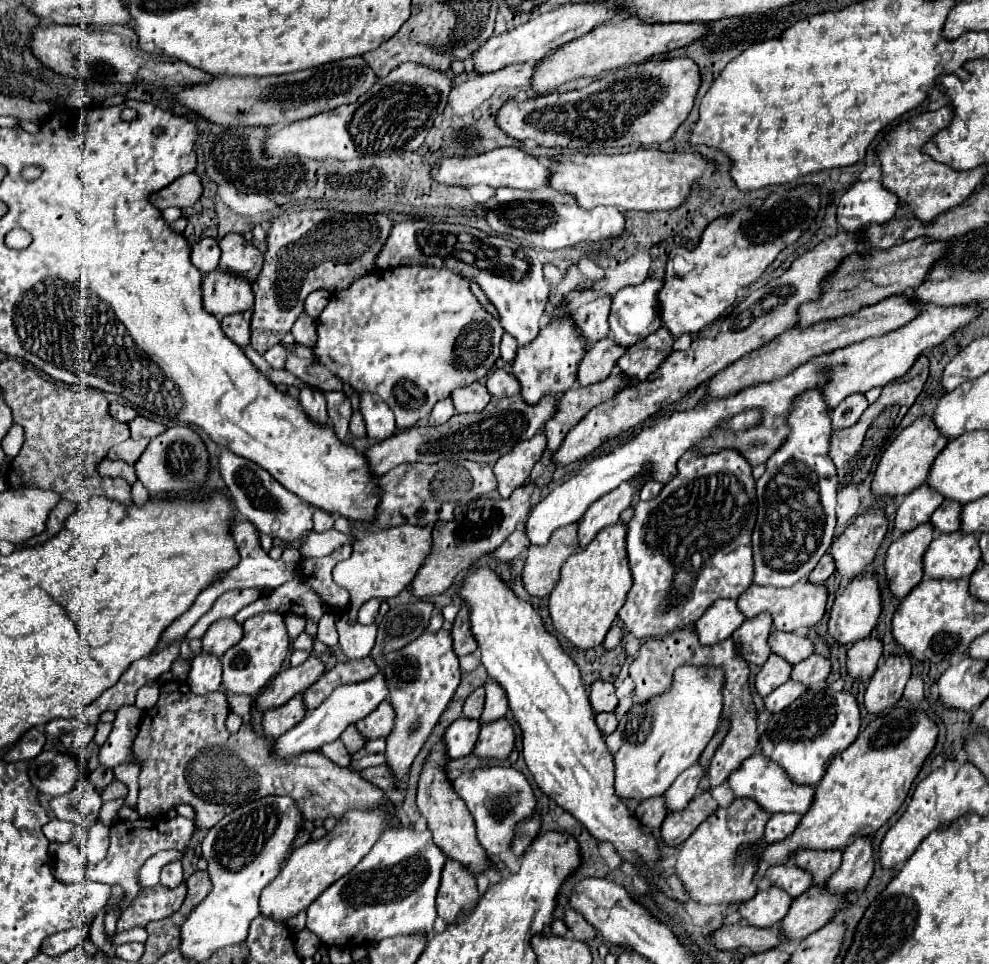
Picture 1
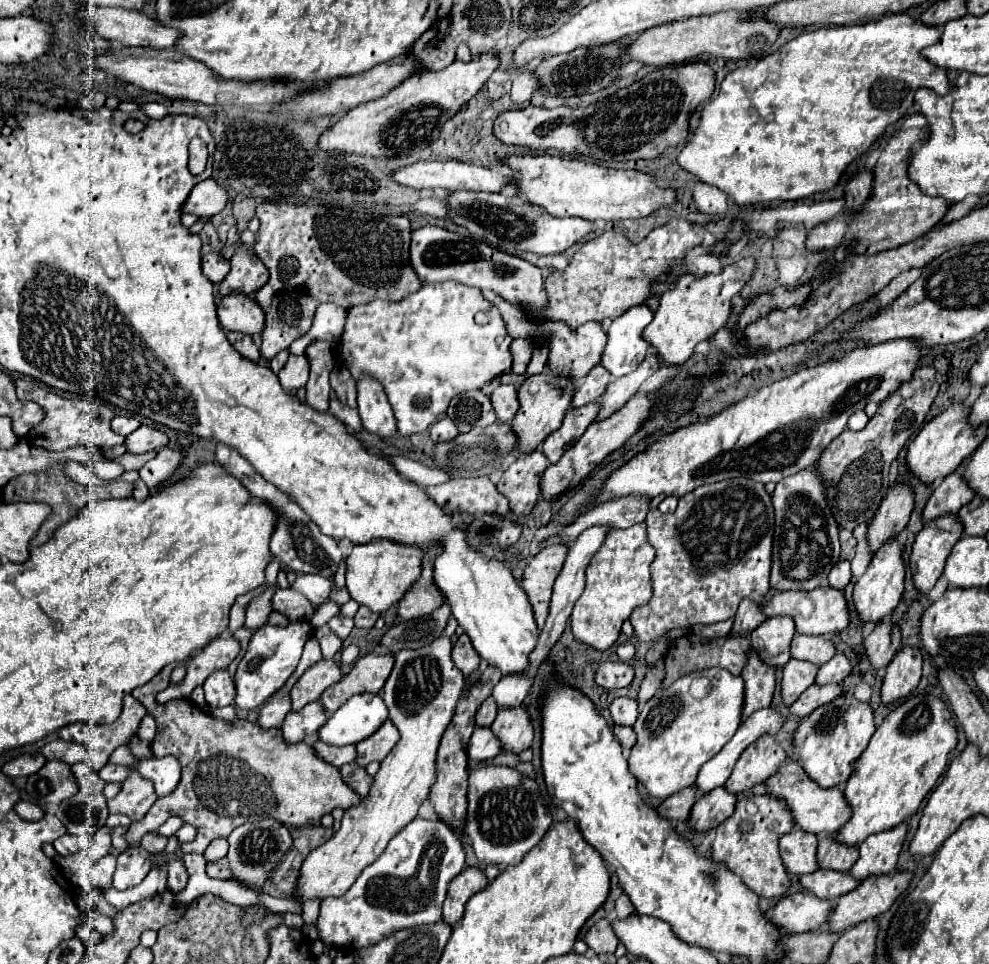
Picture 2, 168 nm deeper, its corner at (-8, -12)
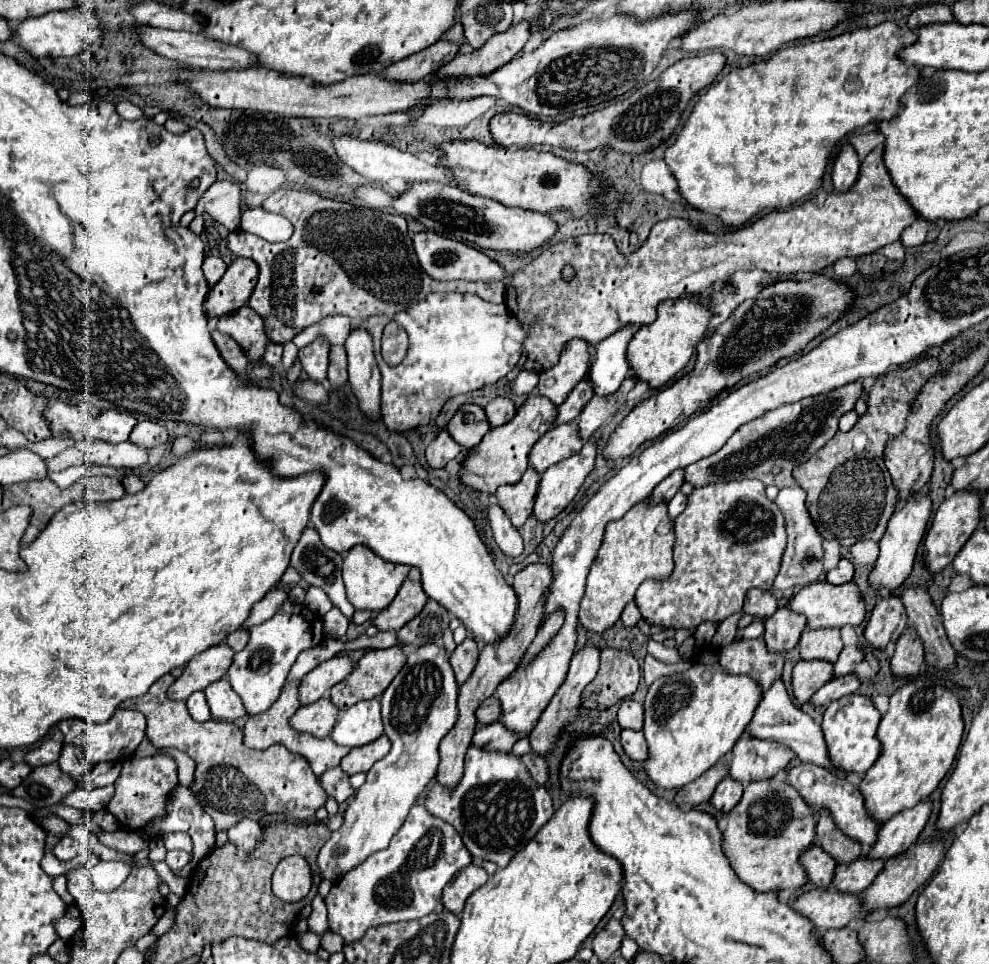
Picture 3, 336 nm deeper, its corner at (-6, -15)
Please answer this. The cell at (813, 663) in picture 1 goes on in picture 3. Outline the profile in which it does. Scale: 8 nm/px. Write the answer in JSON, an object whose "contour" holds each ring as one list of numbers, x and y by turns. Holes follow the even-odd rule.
{"contour":[[847,645,847,647,841,651,841,655,839,655,837,663,835,663,835,675,841,677,841,675,847,675,847,673,853,673,855,667,857,667,857,663,861,663,861,661,863,661,863,651,861,651,861,647,857,647,857,645]]}

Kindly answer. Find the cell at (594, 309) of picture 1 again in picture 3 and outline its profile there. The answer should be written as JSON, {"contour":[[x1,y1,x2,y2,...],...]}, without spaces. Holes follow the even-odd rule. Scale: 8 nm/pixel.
{"contour":[[573,339,565,345,559,363,549,369,543,371,539,375,539,385,537,385,537,393,541,397,551,399,557,407,565,401,565,397,571,393,571,389,585,377,587,369,589,369,589,345,581,339]]}

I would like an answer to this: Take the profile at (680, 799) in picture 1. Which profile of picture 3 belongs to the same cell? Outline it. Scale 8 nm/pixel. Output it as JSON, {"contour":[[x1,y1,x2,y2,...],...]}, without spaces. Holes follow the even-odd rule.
{"contour":[[781,679,773,681,773,685,765,691,763,701,759,703,753,721,747,725,747,729,751,735,757,735,759,739,771,739,777,743,787,745,789,749,795,751,795,755,801,761,811,761,819,767,825,767,829,771,837,771,837,767,833,767,833,763,829,763,829,751,825,749,825,739,821,735,821,725,815,723,807,713,803,713,801,709,797,709,783,685]]}

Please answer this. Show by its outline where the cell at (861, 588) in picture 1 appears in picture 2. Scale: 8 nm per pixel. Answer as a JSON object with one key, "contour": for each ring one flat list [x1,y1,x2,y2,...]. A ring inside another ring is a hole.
{"contour":[[891,540,885,546,881,546,879,552,875,552,869,568,855,582,853,602,855,602,855,612,857,612,859,620,863,624,867,624,867,622,871,622,871,624,883,622,885,616,891,614,897,608,899,600,901,600,903,580,905,580,905,568,903,568,903,560,901,560,901,548,897,546,897,540]]}

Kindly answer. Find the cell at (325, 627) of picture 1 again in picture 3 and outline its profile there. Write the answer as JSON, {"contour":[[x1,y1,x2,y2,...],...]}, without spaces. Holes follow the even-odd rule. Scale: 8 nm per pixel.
{"contour":[[331,609,323,617,323,633,325,633,325,637,341,639,345,635,348,626,349,619,339,609]]}

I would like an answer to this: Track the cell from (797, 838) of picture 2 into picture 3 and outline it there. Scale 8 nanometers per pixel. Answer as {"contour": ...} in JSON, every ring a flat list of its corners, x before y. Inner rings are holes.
{"contour":[[813,845,809,851,805,851,801,863,807,869,809,881,813,881,817,887,825,889,831,885,837,861,831,855,827,855,819,845]]}

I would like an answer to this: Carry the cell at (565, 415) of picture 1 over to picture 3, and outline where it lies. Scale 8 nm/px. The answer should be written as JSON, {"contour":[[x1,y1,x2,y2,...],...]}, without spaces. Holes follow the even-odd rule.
{"contour":[[577,421,551,427,531,449,529,463,531,467,537,467,539,473,545,473,551,465,579,453,583,447,583,441,577,433]]}

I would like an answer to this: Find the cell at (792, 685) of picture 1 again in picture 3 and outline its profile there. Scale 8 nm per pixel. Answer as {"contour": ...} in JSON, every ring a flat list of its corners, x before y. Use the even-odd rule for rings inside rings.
{"contour":[[849,673,849,675,841,675,841,677,835,677,831,679,829,683,825,683,813,697,811,697,811,703,813,705,827,705,839,697,845,697,849,693,855,693,859,689,861,681,857,679,855,673]]}

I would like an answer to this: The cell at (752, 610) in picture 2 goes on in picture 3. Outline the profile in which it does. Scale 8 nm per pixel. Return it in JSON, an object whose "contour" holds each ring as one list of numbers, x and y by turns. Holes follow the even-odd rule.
{"contour":[[749,589,745,595,745,607,743,611,757,617,771,617,779,607,777,597,771,591,761,589]]}

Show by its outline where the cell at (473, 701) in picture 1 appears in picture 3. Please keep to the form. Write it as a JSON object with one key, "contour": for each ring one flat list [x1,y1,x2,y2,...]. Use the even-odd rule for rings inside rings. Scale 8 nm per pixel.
{"contour":[[491,695,489,699,485,699,479,707,477,707,477,721,481,725,489,725,495,723,501,717,501,703,495,695]]}

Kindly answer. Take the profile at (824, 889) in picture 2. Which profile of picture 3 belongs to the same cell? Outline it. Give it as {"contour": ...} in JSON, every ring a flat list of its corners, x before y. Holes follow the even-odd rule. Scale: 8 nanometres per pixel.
{"contour":[[859,857,853,863,837,867,833,885,839,891,861,895,875,881,875,877,883,871,883,865,885,865,883,859]]}

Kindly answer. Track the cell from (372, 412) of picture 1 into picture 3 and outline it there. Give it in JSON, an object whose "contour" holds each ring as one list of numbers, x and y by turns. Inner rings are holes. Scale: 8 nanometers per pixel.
{"contour":[[351,327,345,341,349,357,349,383,359,399,359,407,369,417,379,417,381,399,381,375,373,355,373,339,363,327]]}

